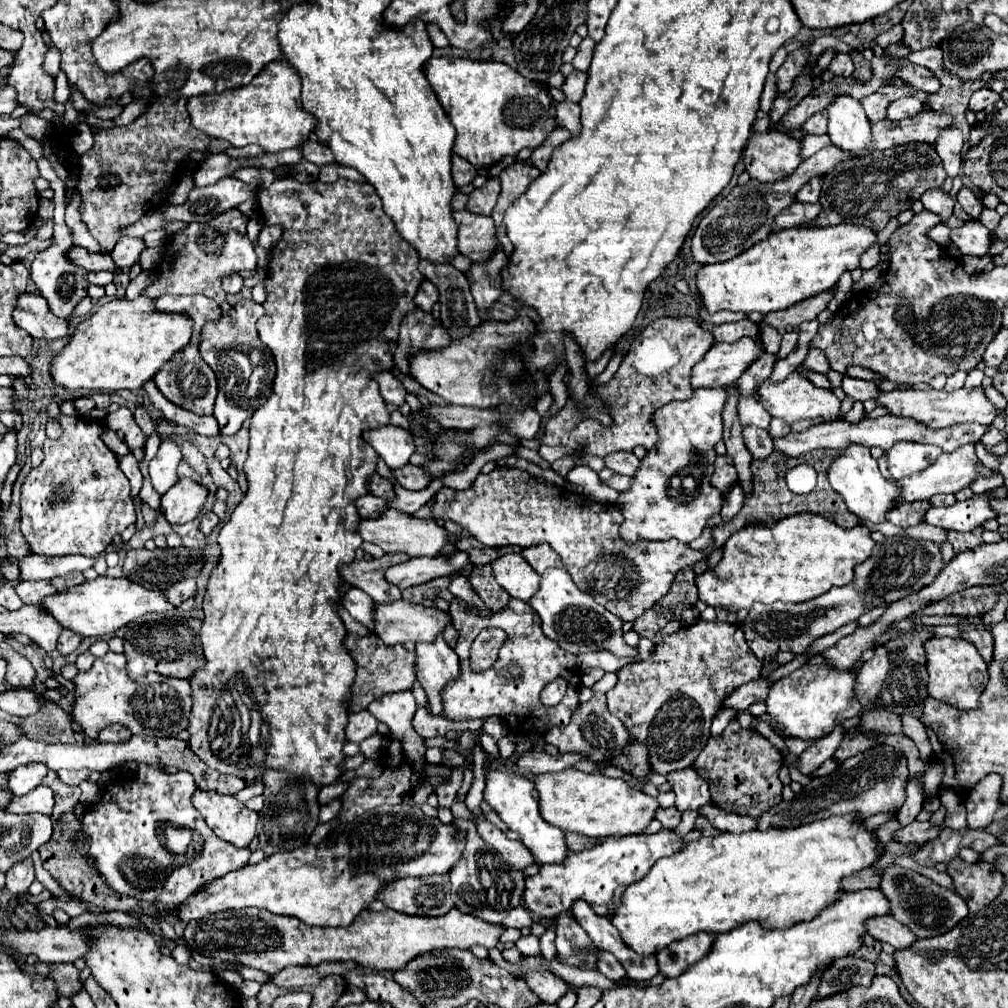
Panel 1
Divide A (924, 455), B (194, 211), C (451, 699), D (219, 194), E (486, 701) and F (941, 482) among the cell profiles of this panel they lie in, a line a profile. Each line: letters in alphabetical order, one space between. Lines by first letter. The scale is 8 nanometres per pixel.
A
B D
C E
F

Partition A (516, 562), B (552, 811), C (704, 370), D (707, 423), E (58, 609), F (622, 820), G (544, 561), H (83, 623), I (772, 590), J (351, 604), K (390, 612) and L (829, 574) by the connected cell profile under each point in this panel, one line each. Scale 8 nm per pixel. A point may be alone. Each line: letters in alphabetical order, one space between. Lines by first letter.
A
B F
C
D
E H
G
I L
J
K

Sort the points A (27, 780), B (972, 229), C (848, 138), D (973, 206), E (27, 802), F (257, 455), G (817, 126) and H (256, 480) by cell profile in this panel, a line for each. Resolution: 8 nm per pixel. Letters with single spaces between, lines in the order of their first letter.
A
B
C
D
E
F H
G

